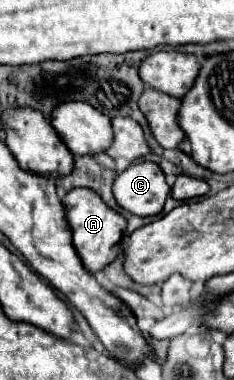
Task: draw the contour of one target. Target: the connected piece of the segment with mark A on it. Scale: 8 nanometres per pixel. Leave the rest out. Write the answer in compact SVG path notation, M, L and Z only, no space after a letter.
M77 187L71 189L65 197L63 197L63 205L67 209L67 221L71 225L73 231L73 245L83 261L83 265L91 271L97 273L101 271L107 263L111 263L117 253L119 253L119 241L125 235L125 227L127 221L121 213L113 211L101 197L97 191L89 189L89 187Z

